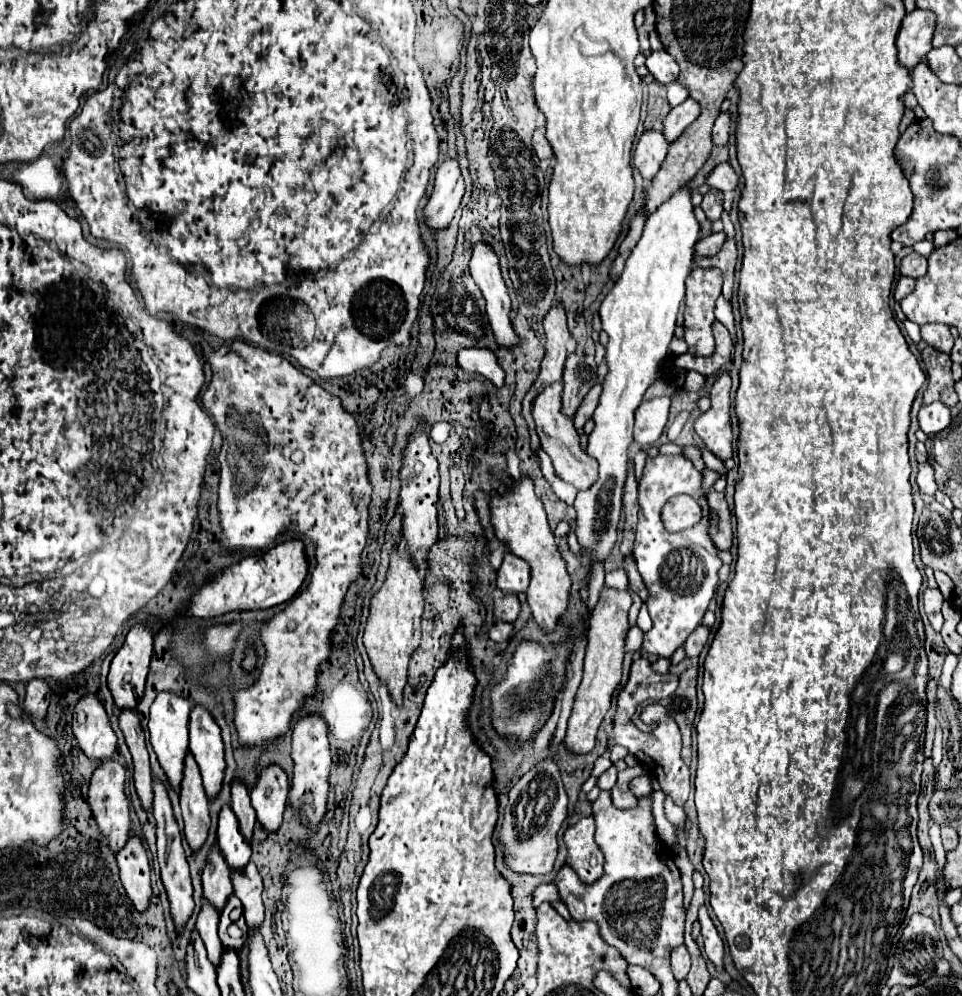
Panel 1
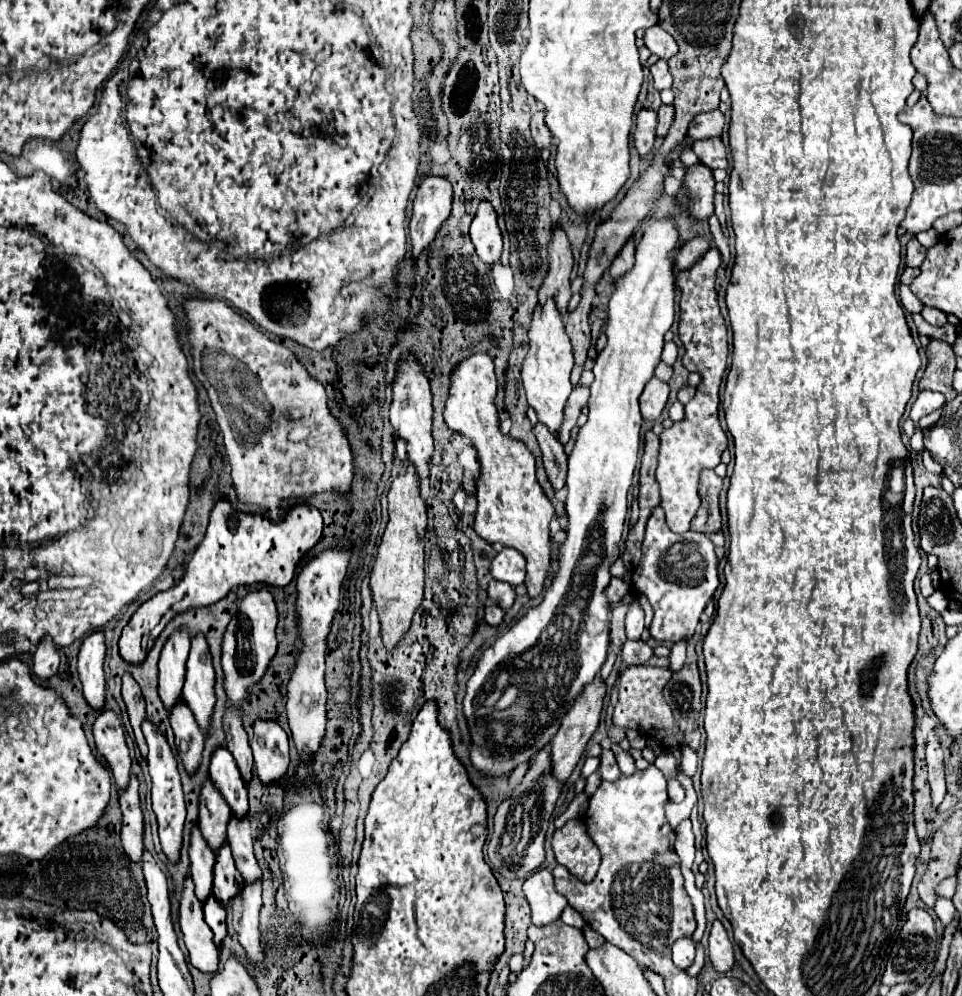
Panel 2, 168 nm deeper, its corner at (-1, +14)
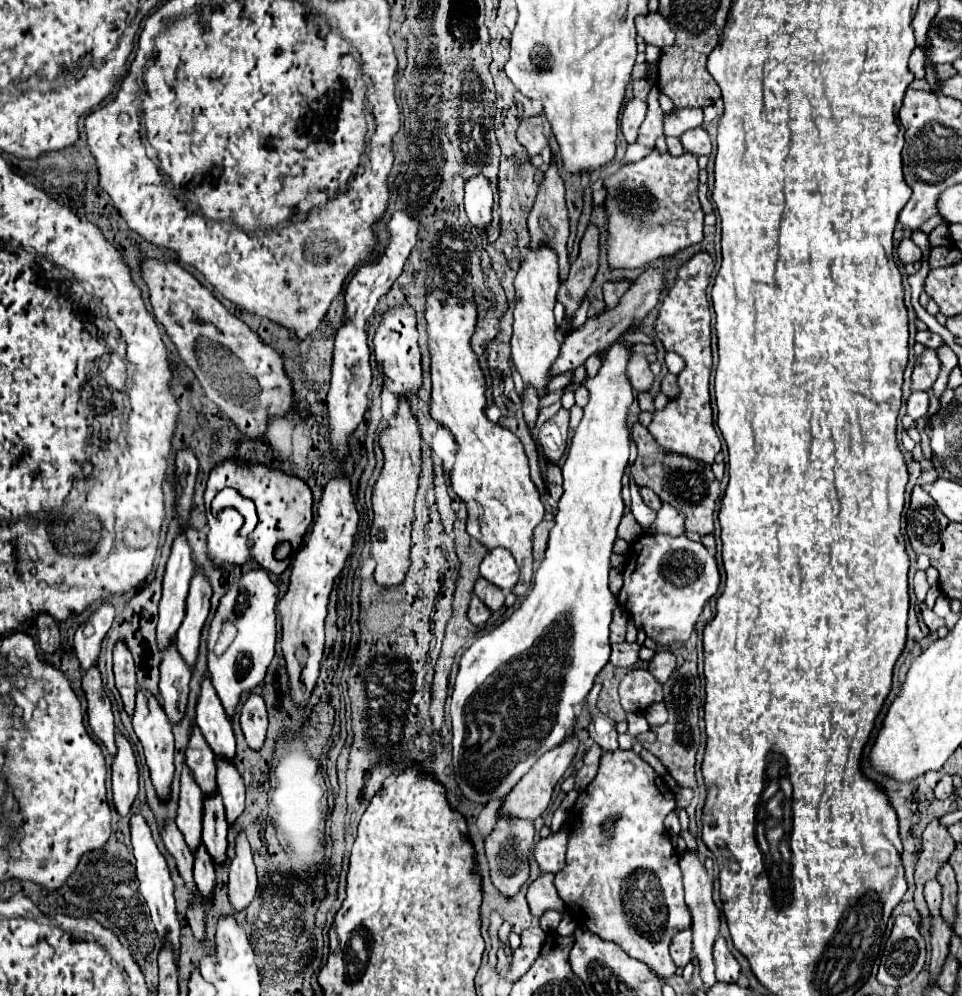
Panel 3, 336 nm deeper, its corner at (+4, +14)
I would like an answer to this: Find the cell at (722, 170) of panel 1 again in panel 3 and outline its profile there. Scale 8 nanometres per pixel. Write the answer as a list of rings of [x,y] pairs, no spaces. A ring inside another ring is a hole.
[[[689,129],[687,133],[683,133],[683,137],[679,137],[681,145],[685,151],[701,157],[701,155],[709,155],[711,153],[711,141],[705,129]]]

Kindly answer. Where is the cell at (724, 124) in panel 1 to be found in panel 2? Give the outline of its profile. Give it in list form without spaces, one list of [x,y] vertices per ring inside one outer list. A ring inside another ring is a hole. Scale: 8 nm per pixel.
[[[720,109],[716,111],[708,111],[708,113],[700,113],[690,129],[688,129],[688,137],[692,139],[710,139],[710,137],[720,137],[724,131],[724,115]]]

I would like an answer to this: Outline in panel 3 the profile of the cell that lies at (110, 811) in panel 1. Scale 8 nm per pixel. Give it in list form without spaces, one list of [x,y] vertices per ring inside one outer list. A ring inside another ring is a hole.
[[[97,665],[83,673],[83,691],[87,697],[87,715],[93,733],[105,743],[111,755],[115,755],[115,725],[113,725],[113,711],[111,701],[103,691],[103,681],[99,675]]]

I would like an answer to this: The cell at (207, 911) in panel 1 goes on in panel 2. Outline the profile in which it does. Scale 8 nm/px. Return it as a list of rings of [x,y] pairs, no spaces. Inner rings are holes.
[[[198,827],[192,829],[190,861],[192,861],[190,875],[192,875],[192,881],[196,885],[196,897],[202,903],[208,899],[208,895],[212,895],[212,865],[216,863],[216,855],[208,849]]]

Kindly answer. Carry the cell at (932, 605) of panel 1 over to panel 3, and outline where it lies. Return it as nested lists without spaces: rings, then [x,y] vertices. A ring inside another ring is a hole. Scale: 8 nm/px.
[[[917,571],[915,579],[913,579],[913,587],[915,587],[915,595],[919,601],[925,601],[925,593],[929,589],[929,583],[925,579],[925,571]]]

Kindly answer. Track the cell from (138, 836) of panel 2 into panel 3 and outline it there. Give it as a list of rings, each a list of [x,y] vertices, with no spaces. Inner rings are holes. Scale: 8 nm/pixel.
[[[117,733],[115,735],[115,745],[117,753],[111,763],[111,789],[113,789],[113,803],[119,811],[119,815],[129,815],[131,813],[131,803],[137,795],[137,763],[133,749],[129,741]]]

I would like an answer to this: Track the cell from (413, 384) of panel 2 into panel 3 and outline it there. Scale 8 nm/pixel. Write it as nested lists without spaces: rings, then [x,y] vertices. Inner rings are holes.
[[[411,305],[389,307],[381,315],[381,323],[377,327],[373,343],[375,343],[375,357],[381,367],[383,385],[397,397],[405,397],[407,401],[413,401],[421,387],[421,353],[419,353],[419,345],[417,345],[413,307]]]

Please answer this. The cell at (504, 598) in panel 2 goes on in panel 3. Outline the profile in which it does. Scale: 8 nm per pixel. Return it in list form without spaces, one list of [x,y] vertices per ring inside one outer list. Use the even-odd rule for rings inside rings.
[[[483,577],[477,579],[475,583],[475,595],[491,609],[491,611],[499,611],[503,607],[503,601],[505,601],[505,595],[499,587],[491,585],[489,581],[485,581]]]

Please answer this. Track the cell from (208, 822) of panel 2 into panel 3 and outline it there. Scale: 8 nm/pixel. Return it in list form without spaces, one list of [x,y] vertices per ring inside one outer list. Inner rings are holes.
[[[195,723],[191,727],[185,763],[193,771],[195,781],[203,789],[203,795],[213,795],[217,789],[217,785],[215,785],[215,753],[207,745],[201,729]]]

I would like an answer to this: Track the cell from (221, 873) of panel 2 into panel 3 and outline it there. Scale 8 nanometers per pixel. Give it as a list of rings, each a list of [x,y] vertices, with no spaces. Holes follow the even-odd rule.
[[[219,793],[207,801],[203,799],[203,843],[207,845],[209,855],[213,857],[215,865],[225,865],[227,861],[227,817],[223,809],[223,801]]]

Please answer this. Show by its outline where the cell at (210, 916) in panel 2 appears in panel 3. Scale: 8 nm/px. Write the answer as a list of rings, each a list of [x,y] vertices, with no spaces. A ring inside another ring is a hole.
[[[199,845],[195,851],[195,865],[193,865],[193,877],[197,889],[211,899],[211,891],[215,887],[215,865],[211,865],[211,855],[207,853],[205,845]]]

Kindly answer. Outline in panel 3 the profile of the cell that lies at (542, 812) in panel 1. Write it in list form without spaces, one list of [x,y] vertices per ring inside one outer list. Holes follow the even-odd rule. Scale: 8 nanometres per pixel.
[[[499,819],[493,833],[485,839],[485,853],[487,853],[487,861],[491,867],[491,881],[493,885],[499,889],[499,893],[507,895],[515,895],[519,893],[519,889],[523,887],[523,883],[529,877],[529,849],[533,845],[533,821],[527,819],[519,819],[519,821],[505,821]]]

